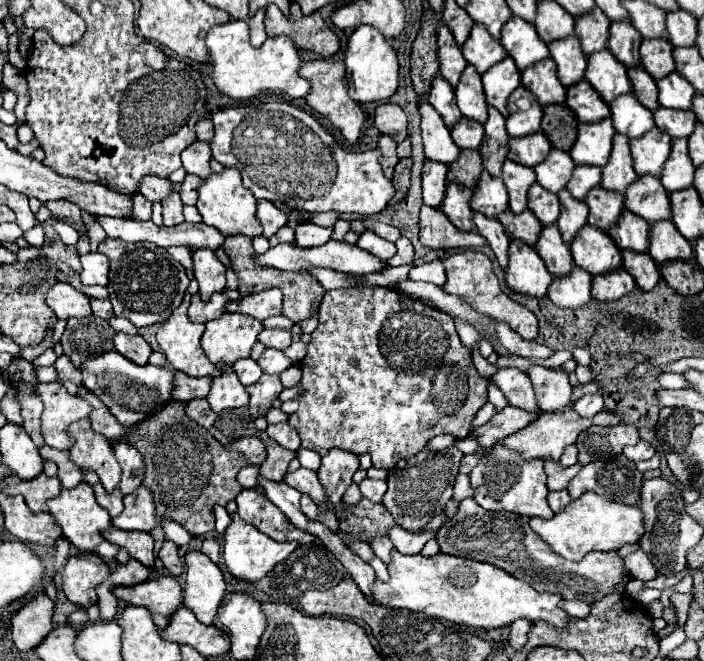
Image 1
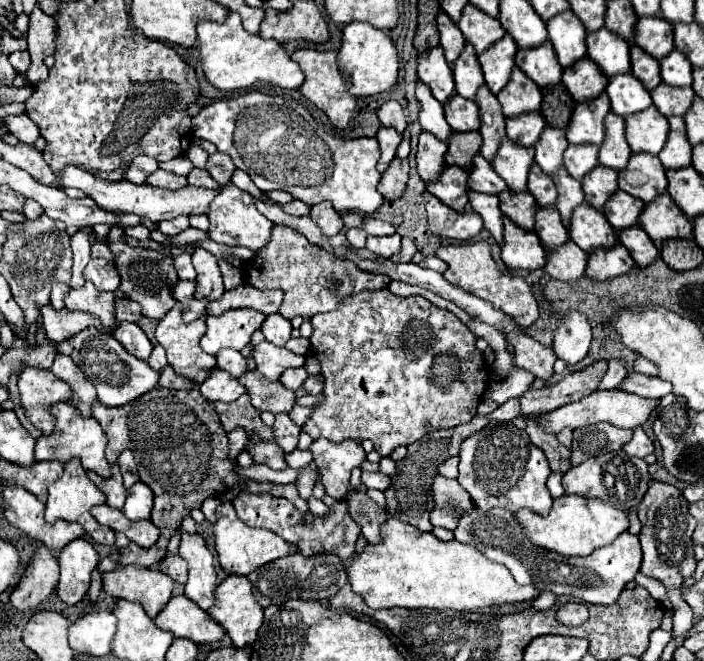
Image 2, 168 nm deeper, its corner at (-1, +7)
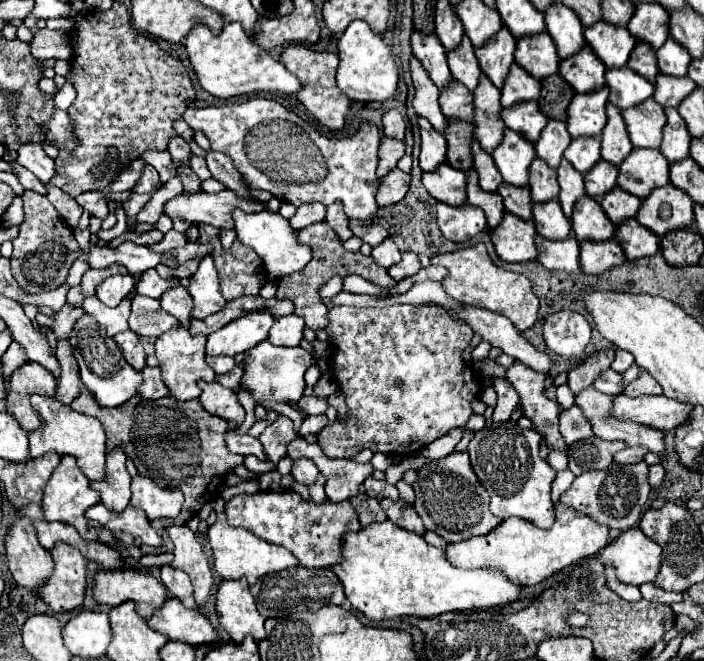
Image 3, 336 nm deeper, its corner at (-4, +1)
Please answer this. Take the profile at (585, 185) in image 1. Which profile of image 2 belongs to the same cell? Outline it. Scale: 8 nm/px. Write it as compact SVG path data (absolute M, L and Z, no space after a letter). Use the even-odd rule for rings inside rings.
M569 145L563 157L567 173L581 181L593 167L597 167L597 151L597 145Z

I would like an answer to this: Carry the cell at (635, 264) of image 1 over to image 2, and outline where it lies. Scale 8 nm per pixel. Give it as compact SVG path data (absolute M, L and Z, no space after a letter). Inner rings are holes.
M641 227L623 229L619 233L619 241L627 247L627 251L635 259L637 267L641 267L641 269L645 269L645 265L651 265L651 261L655 261L659 257L657 247L653 245L653 241L647 237L647 233Z

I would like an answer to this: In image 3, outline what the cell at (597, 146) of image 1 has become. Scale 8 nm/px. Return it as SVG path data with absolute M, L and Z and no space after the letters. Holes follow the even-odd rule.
M608 87L602 91L576 95L568 111L568 133L572 137L594 137L600 135L606 125L606 103Z

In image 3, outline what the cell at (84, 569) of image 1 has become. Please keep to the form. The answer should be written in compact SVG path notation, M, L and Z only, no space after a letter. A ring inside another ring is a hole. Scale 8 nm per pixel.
M56 543L52 547L54 571L52 577L34 589L34 593L54 611L66 613L82 605L86 591L86 565L88 561L76 547L66 543Z

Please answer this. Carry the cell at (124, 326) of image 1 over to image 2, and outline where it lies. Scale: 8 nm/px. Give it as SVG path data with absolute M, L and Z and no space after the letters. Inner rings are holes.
M51 305L41 307L41 317L43 317L43 327L47 331L47 337L53 341L63 341L65 337L75 335L87 327L99 327L101 331L107 333L111 333L117 327L117 323L113 327L105 327L97 317L91 317L89 313L71 313L67 309L55 311Z

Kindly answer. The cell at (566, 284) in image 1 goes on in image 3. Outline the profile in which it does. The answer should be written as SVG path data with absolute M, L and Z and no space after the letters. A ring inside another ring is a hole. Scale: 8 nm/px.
M540 235L534 237L538 249L538 261L550 271L578 271L580 269L580 245L576 237L564 241L548 241Z

